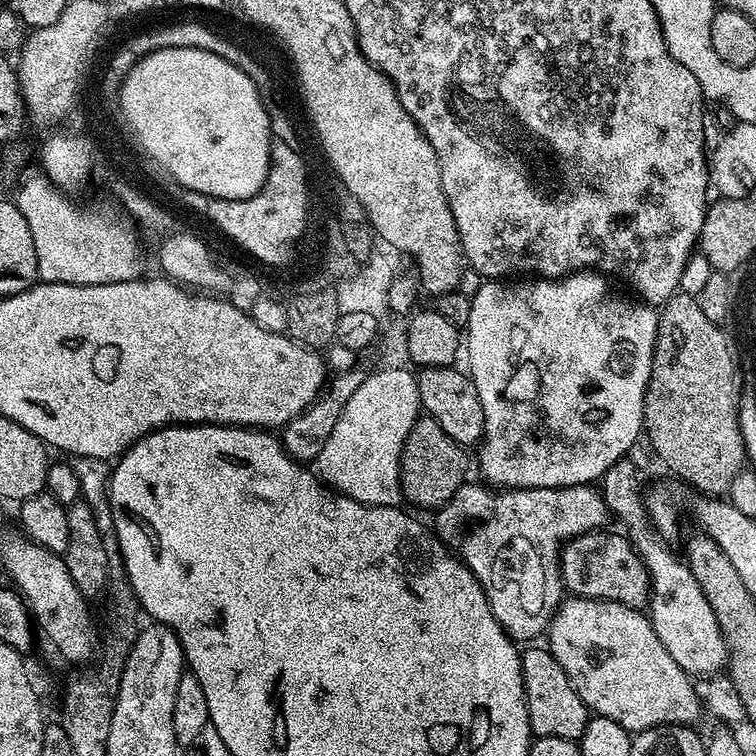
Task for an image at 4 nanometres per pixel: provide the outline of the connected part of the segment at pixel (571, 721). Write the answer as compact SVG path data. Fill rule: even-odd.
M536 646L525 647L520 658L526 710L530 718L532 735L536 738L549 736L579 742L590 719L589 710L582 702L582 698L578 698L578 690L574 690L572 680L566 674L566 670L558 666L554 654L544 646L532 647Z

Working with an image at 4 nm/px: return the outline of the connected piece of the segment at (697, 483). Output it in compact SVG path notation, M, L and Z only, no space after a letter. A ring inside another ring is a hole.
M681 290L676 295L670 297L668 301L659 309L658 315L658 338L654 342L654 358L652 359L652 369L650 370L650 382L646 386L646 398L644 399L644 430L643 435L648 436L648 444L656 451L656 456L677 476L680 480L685 480L692 488L697 488L700 494L708 498L720 498L728 493L734 478L745 467L746 453L744 451L744 439L740 429L740 401L744 399L743 370L740 363L740 353L734 347L733 341L728 341L728 336L723 331L721 325L710 322L706 314L702 314L702 306L695 295L687 296L687 291Z

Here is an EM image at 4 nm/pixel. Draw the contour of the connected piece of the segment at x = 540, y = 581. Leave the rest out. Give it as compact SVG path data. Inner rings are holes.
M465 482L435 513L435 535L478 578L494 618L498 618L502 630L513 642L532 642L535 636L543 637L552 622L553 611L560 607L566 592L560 577L560 549L575 536L605 527L604 519L609 519L610 513L603 495L594 489L592 484L579 484L569 488L493 490L480 482Z

